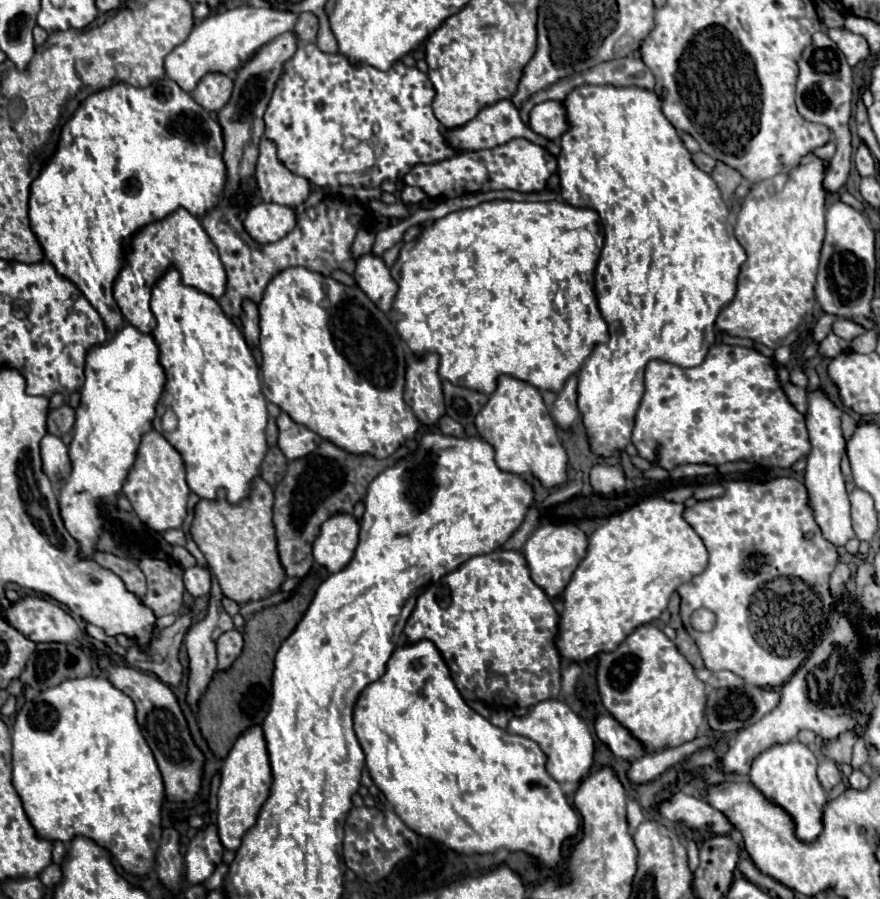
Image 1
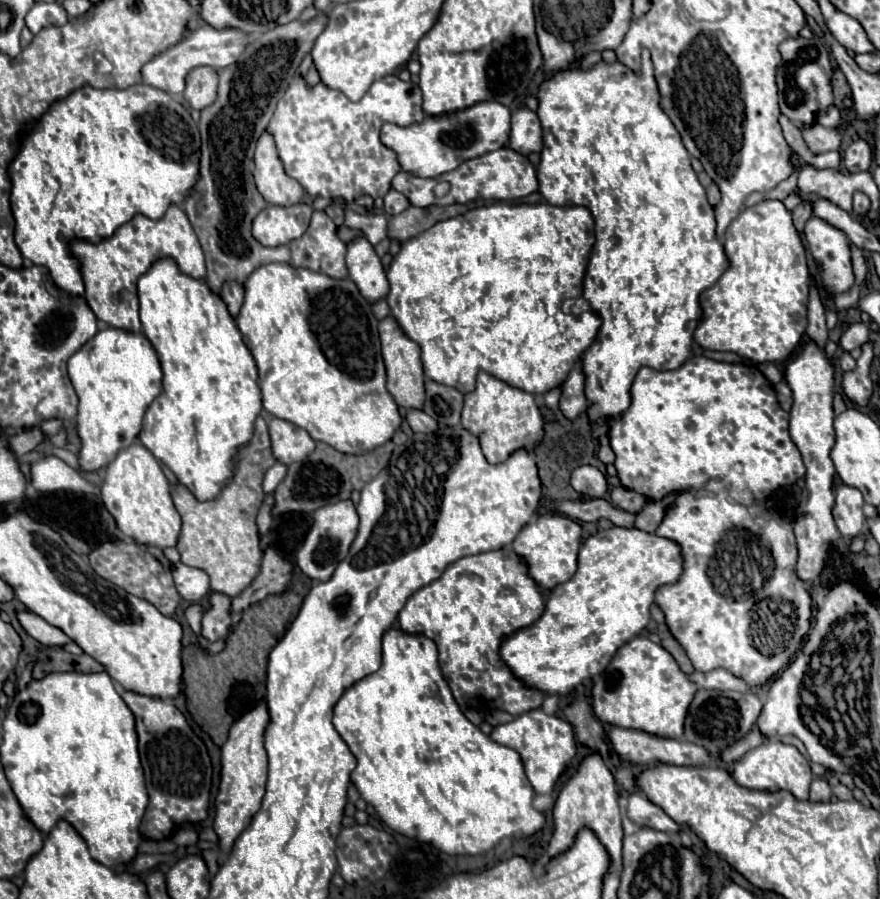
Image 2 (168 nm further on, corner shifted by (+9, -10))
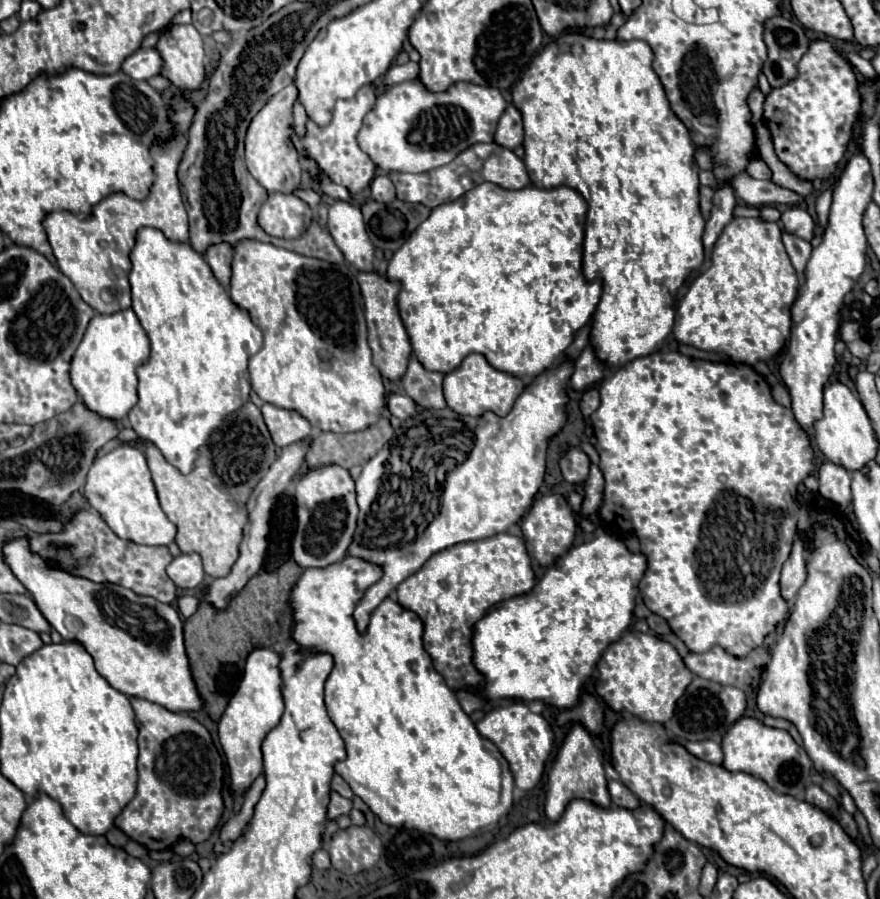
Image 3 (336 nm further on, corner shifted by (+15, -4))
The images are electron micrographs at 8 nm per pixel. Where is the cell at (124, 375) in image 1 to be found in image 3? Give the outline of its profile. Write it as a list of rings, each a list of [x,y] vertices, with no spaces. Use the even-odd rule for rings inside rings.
[[[133,309],[95,315],[77,347],[71,363],[71,381],[81,401],[101,417],[123,421],[137,403],[137,367],[147,361],[151,351],[149,337]]]

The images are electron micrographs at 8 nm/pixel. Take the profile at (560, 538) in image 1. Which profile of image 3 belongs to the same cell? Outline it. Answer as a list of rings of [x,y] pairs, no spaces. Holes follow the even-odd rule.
[[[559,493],[539,497],[533,503],[533,507],[529,509],[529,513],[523,517],[521,531],[523,531],[525,541],[531,545],[531,553],[539,561],[539,565],[543,565],[543,567],[553,565],[561,555],[567,553],[567,549],[571,547],[571,543],[575,539],[575,531],[577,531],[575,513],[573,513],[571,505],[567,503],[567,497],[559,495]]]

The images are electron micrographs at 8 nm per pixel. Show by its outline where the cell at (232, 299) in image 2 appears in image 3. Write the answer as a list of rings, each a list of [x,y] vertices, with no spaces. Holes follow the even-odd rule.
[[[217,243],[209,245],[205,251],[205,259],[209,267],[213,269],[215,277],[223,287],[229,285],[231,279],[231,259],[233,259],[233,247],[229,243]]]

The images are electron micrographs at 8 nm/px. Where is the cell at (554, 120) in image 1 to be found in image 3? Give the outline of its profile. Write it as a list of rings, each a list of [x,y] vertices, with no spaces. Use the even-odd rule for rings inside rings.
[[[509,105],[503,117],[499,119],[495,143],[507,149],[515,149],[523,143],[523,119],[521,119],[521,113],[513,105]]]

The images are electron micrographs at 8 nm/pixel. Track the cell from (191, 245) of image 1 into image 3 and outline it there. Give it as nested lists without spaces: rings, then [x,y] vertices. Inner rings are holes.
[[[175,95],[169,101],[169,109],[175,133],[171,139],[149,149],[155,179],[145,199],[131,199],[125,193],[113,193],[93,205],[89,217],[85,219],[69,211],[51,211],[43,219],[43,227],[59,271],[73,281],[83,301],[99,313],[115,313],[131,307],[131,289],[127,281],[127,275],[131,271],[129,251],[135,245],[135,233],[139,227],[161,229],[171,241],[189,241],[187,211],[179,193],[177,167],[187,143],[185,135],[193,123],[195,105],[183,95]]]

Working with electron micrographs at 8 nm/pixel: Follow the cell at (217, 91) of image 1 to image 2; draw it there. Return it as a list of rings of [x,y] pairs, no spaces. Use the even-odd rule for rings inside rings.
[[[197,67],[187,75],[187,87],[183,91],[183,99],[191,105],[191,109],[205,109],[217,97],[217,71],[211,67]]]

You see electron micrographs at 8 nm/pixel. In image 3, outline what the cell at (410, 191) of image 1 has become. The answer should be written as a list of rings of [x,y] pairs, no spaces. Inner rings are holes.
[[[385,173],[375,175],[375,179],[371,181],[371,199],[379,203],[389,203],[395,199],[395,187]]]

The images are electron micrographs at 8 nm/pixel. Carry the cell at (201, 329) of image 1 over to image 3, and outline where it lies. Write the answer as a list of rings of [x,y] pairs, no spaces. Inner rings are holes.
[[[143,227],[137,231],[135,245],[129,253],[131,259],[131,297],[133,311],[137,313],[143,329],[151,341],[149,359],[139,365],[139,401],[129,411],[127,421],[141,439],[159,447],[163,457],[181,473],[189,473],[197,459],[197,449],[207,443],[209,435],[221,427],[227,415],[237,411],[249,401],[251,385],[247,361],[261,349],[261,329],[251,321],[249,313],[237,307],[225,287],[215,279],[205,257],[193,251],[191,243],[177,243],[167,239],[159,229]]]

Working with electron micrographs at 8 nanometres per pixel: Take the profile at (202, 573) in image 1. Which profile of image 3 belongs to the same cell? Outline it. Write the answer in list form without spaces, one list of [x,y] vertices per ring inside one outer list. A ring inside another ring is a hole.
[[[181,553],[181,555],[177,555],[167,567],[167,575],[181,589],[199,587],[203,583],[203,579],[205,579],[201,557],[197,553]]]

